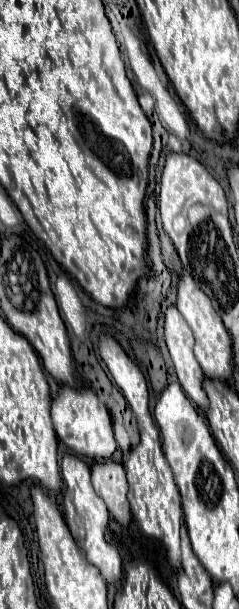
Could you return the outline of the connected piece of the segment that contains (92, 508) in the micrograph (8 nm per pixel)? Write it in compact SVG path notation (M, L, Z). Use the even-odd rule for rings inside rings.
M65 454L61 460L61 474L67 484L67 498L65 498L65 522L77 540L77 544L85 550L87 560L95 564L101 574L105 576L107 582L117 582L123 576L123 566L121 566L121 556L117 550L111 550L111 546L105 542L105 528L109 524L109 510L101 496L95 494L91 486L91 476L89 476L89 466L77 458L75 454Z

